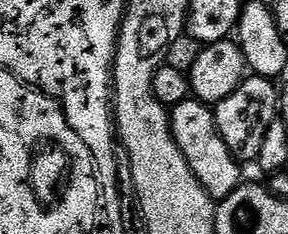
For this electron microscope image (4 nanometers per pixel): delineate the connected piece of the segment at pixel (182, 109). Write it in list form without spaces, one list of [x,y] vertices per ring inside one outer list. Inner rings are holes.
[[[192,96],[181,100],[181,104],[170,107],[171,131],[173,140],[177,140],[177,148],[181,148],[181,156],[185,156],[185,164],[197,176],[201,188],[211,197],[211,201],[218,204],[224,202],[241,184],[239,170],[241,163],[235,159],[233,152],[221,140],[221,132],[217,132],[215,111],[205,102]]]

